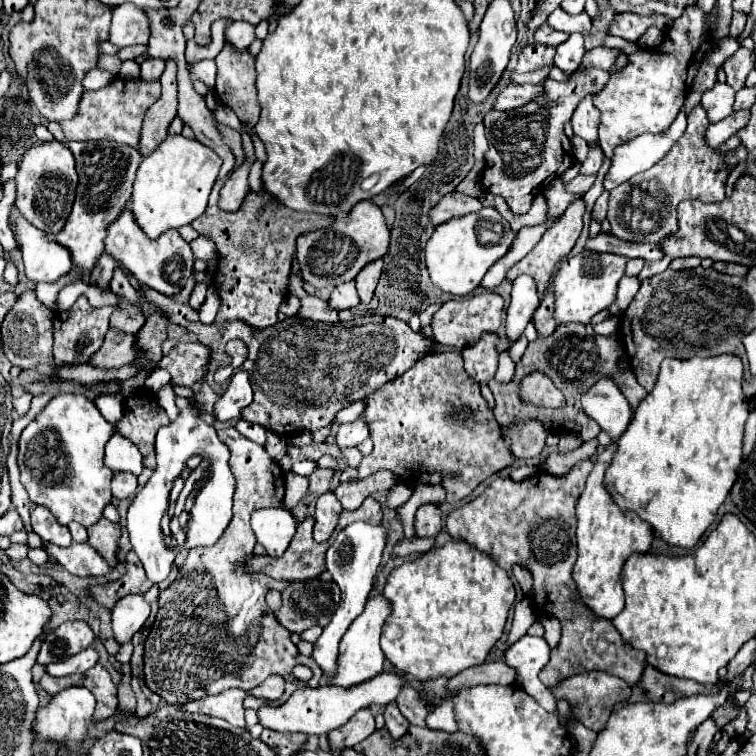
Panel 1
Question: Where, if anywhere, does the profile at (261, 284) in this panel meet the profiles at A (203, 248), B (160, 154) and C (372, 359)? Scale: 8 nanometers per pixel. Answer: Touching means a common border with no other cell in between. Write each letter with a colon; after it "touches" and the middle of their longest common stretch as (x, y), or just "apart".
A: touches (213, 244)
B: touches (207, 201)
C: touches (247, 323)

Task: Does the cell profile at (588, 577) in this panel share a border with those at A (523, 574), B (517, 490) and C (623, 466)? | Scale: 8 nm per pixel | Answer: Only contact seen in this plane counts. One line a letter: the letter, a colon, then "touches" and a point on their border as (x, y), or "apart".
A: apart
B: touches (577, 551)
C: touches (615, 500)

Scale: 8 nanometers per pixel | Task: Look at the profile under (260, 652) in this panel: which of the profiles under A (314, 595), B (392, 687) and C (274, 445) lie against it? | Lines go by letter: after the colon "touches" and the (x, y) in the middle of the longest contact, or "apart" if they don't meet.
A: touches (281, 625)
B: touches (298, 688)
C: touches (269, 454)

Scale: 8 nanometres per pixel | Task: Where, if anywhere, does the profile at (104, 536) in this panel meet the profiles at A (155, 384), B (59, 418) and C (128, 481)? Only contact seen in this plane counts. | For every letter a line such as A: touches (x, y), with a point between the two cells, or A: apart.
A: apart
B: touches (95, 522)
C: apart

